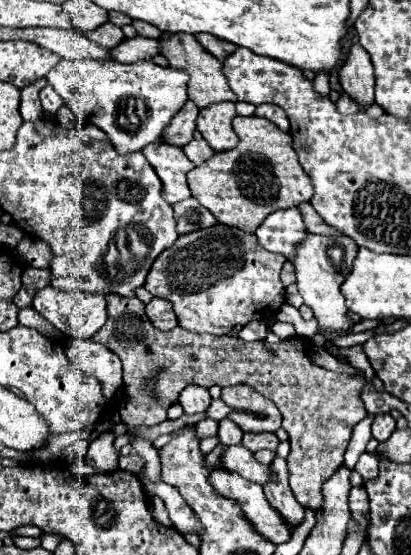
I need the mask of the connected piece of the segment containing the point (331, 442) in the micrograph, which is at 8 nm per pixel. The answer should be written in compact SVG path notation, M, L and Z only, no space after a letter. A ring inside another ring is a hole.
M109 294L107 312L109 318L93 340L105 344L123 362L125 392L119 402L119 416L123 424L155 426L165 422L167 408L189 384L203 388L247 384L261 396L273 400L283 416L283 430L289 434L291 444L291 452L287 456L289 486L297 502L313 512L323 510L321 486L337 468L343 466L343 454L351 440L353 426L367 416L361 400L361 390L365 386L363 376L347 376L315 366L305 344L297 338L269 344L265 340L245 342L231 336L187 332L181 326L171 332L161 332L151 326L145 314L145 304L139 298ZM159 368L161 372L157 374L155 396L149 396L143 382Z

